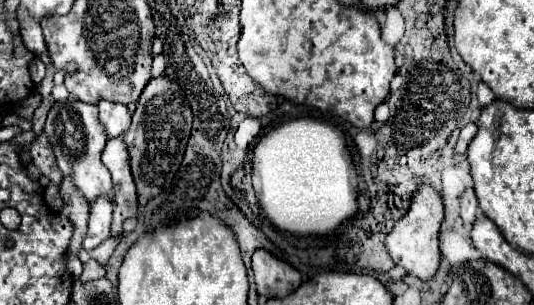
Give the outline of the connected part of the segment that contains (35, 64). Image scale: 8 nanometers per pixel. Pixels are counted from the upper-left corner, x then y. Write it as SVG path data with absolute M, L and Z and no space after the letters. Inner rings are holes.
M35 57L35 59L29 63L29 73L31 73L31 79L33 79L35 85L39 85L41 79L45 77L45 65L43 65L43 61L41 61L39 57Z

